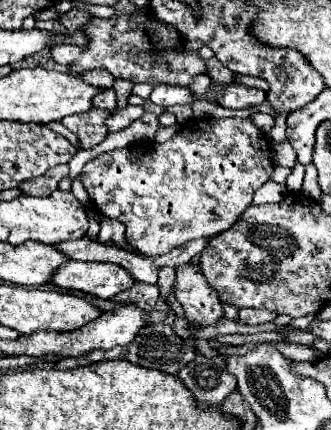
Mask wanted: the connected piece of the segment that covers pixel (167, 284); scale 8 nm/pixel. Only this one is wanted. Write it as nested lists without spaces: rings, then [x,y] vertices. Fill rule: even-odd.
[[[160,268],[158,274],[158,284],[160,284],[160,298],[168,302],[168,298],[174,294],[174,280],[176,280],[176,270],[174,268]]]

